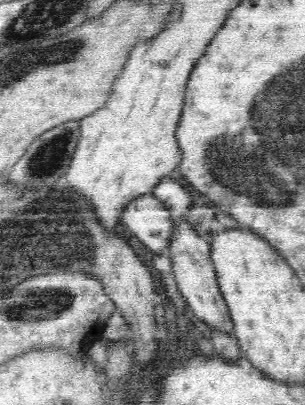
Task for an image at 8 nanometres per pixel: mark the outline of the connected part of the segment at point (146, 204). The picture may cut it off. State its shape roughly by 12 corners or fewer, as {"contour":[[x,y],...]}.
{"contour":[[140,196],[121,214],[154,256],[166,253],[177,218],[160,200]]}

